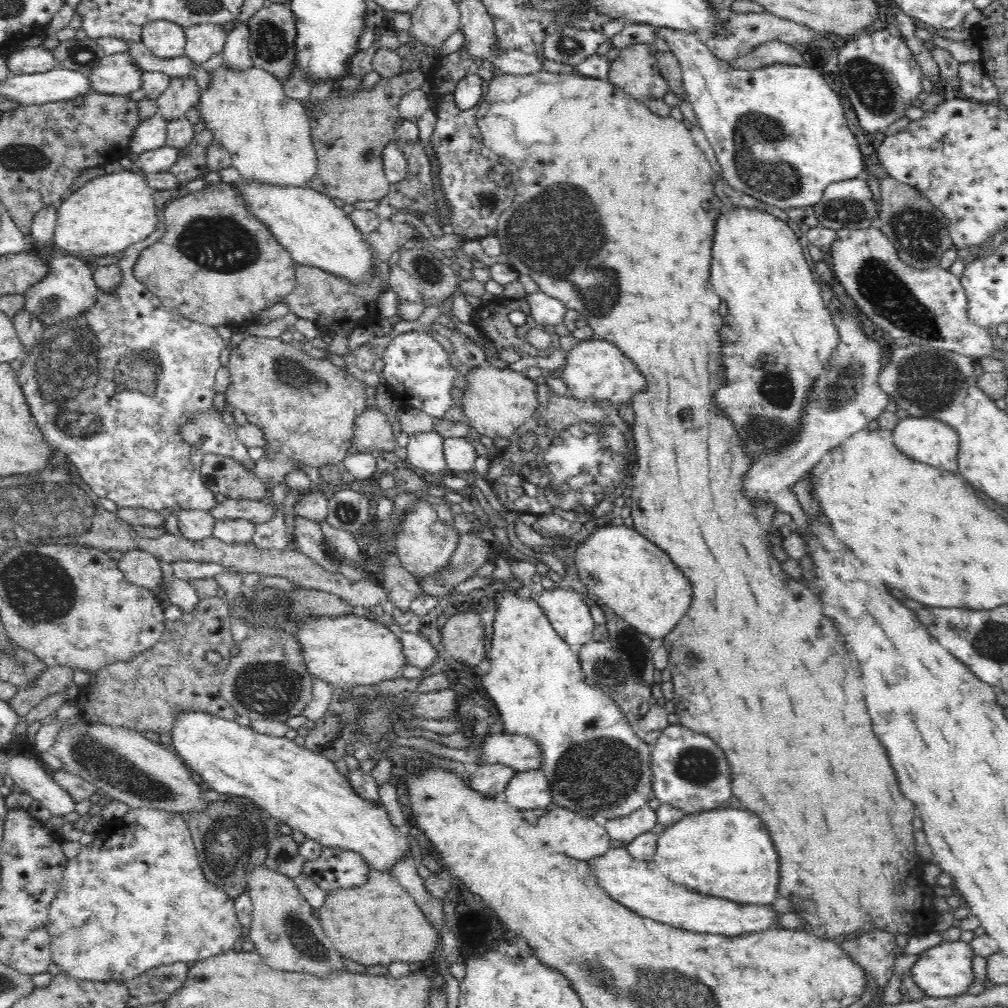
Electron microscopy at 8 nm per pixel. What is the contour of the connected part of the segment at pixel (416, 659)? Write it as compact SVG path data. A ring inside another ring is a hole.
M403 631L400 634L402 650L408 663L416 664L420 669L425 669L438 660L442 661L442 652L432 646L423 636Z

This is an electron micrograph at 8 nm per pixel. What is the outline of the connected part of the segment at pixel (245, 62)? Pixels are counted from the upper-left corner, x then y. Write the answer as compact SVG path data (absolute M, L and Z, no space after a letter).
M247 22L232 29L228 33L226 44L223 48L223 65L238 72L244 72L244 70L252 68L254 63L250 56L249 40L250 32Z

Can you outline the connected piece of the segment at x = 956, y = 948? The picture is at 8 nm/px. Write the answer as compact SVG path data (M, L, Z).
M961 939L942 941L939 945L924 950L918 956L910 974L913 977L913 990L921 996L934 998L962 996L968 992L970 984L976 980L976 973L972 969L972 960L975 957L972 945Z

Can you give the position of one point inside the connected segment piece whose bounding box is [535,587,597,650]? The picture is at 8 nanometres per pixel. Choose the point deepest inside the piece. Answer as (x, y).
(568, 614)

